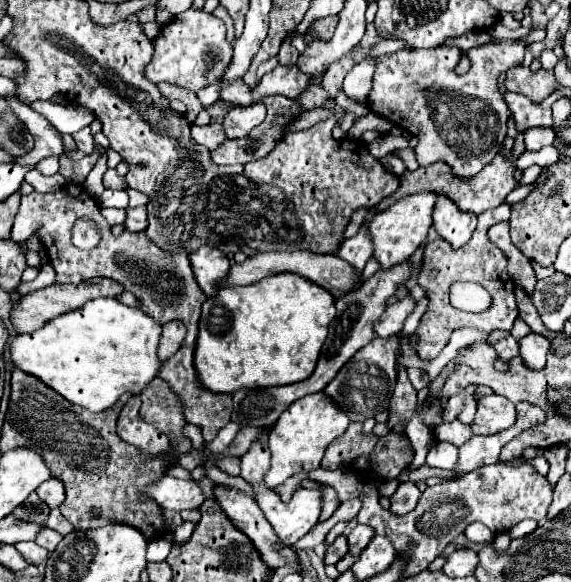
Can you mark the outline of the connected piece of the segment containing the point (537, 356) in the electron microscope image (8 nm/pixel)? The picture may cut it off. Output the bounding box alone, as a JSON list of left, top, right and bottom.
[519,332,551,370]

